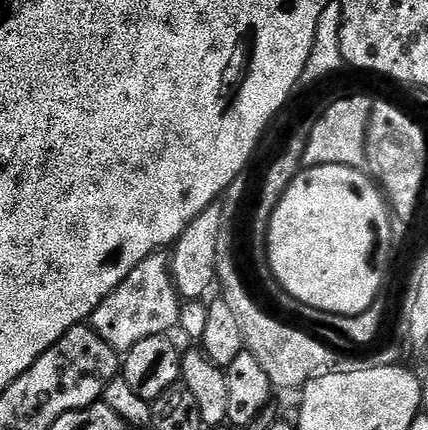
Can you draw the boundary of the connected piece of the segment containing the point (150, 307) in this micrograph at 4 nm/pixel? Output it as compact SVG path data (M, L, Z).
M160 250L149 254L149 258L145 258L141 262L137 262L137 266L133 266L133 270L129 270L129 278L125 278L125 282L121 282L121 286L114 288L111 293L104 298L97 306L97 310L89 317L91 329L103 339L111 349L117 354L125 354L137 342L141 342L145 338L153 338L154 336L162 336L170 333L179 322L179 306L181 297L175 289L175 284L171 281L171 262L166 251Z

